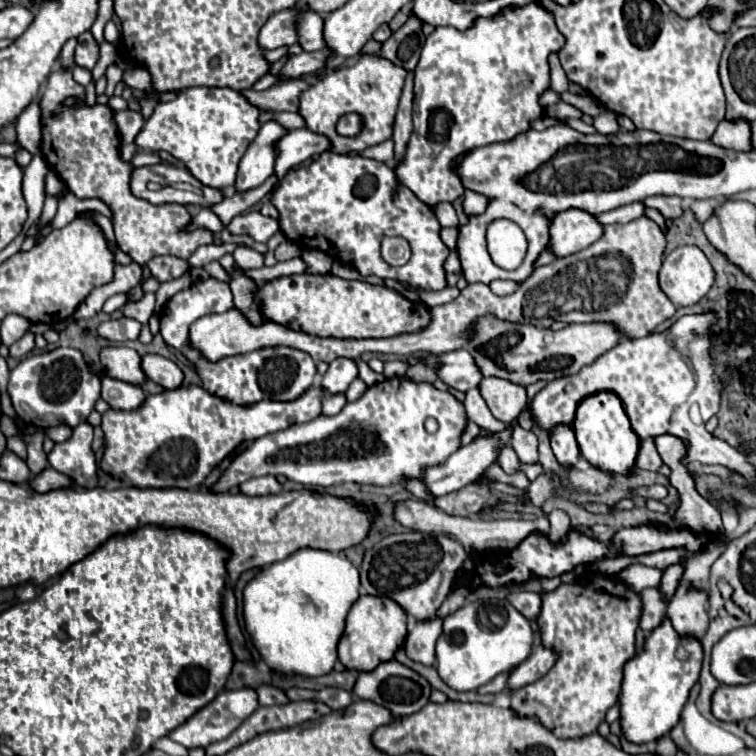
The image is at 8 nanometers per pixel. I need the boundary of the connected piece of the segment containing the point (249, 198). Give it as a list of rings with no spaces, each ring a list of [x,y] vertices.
[[[272,174],[262,186],[258,186],[258,188],[254,188],[254,190],[248,190],[248,192],[244,192],[244,194],[224,196],[224,200],[222,200],[220,204],[216,204],[212,210],[214,210],[215,214],[218,214],[220,222],[222,222],[224,226],[228,226],[234,216],[238,216],[238,214],[250,210],[252,206],[256,206],[266,194],[270,194],[270,192],[276,188],[276,184],[278,184],[278,178]]]

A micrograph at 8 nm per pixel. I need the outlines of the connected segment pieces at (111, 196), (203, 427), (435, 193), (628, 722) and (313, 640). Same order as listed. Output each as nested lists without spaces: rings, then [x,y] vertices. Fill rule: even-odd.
[[[70,38],[60,52],[58,66],[52,70],[46,90],[40,94],[40,122],[42,144],[40,152],[66,188],[80,200],[98,198],[112,212],[112,226],[118,248],[134,262],[146,264],[154,256],[170,254],[178,258],[190,258],[202,244],[212,244],[214,234],[206,228],[188,230],[192,224],[192,212],[184,205],[172,203],[154,205],[136,198],[130,192],[130,176],[134,166],[120,158],[120,136],[114,122],[114,112],[106,104],[88,106],[84,86],[72,78],[72,54],[76,40]],[[66,98],[78,98],[78,104],[64,106]]]
[[[182,386],[162,394],[152,394],[136,410],[110,408],[102,414],[106,448],[100,468],[136,488],[196,490],[242,442],[320,416],[322,396],[324,392],[320,388],[310,388],[294,402],[262,400],[254,406],[236,406],[208,394],[200,386]]]
[[[538,2],[524,8],[500,14],[496,18],[478,18],[472,28],[460,32],[456,28],[436,28],[428,38],[416,66],[414,80],[414,108],[412,108],[412,136],[406,146],[406,156],[394,168],[400,182],[408,186],[422,202],[436,206],[440,202],[454,202],[464,194],[464,186],[450,170],[450,162],[472,148],[492,142],[512,140],[516,134],[530,128],[530,120],[542,116],[538,96],[548,88],[550,68],[548,54],[564,46],[564,36],[558,32],[552,14]],[[432,146],[442,146],[440,156],[432,158]]]
[[[668,618],[656,630],[652,630],[646,638],[642,652],[638,652],[632,660],[628,660],[628,664],[624,668],[624,682],[622,682],[622,692],[620,692],[620,700],[618,700],[622,736],[632,744],[648,744],[648,742],[656,742],[658,738],[670,734],[670,730],[680,720],[680,712],[688,700],[690,688],[698,680],[700,666],[702,666],[702,646],[696,638],[680,636],[672,628]]]
[[[302,548],[286,560],[264,566],[244,588],[244,628],[262,660],[278,674],[324,676],[338,660],[336,646],[344,632],[346,614],[360,596],[354,564],[338,552]],[[272,592],[278,600],[272,600]]]

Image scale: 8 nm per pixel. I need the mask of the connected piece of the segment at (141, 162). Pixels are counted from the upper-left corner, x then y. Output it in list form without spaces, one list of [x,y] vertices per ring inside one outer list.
[[[138,152],[136,156],[134,156],[134,160],[132,160],[132,164],[136,166],[136,168],[140,168],[140,166],[152,166],[152,164],[160,164],[160,162],[164,162],[158,154],[152,154],[152,152]]]

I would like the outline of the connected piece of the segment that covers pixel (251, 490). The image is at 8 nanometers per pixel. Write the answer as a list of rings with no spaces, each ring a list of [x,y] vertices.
[[[260,476],[242,482],[240,492],[246,496],[266,496],[266,494],[280,494],[282,486],[274,476]]]

